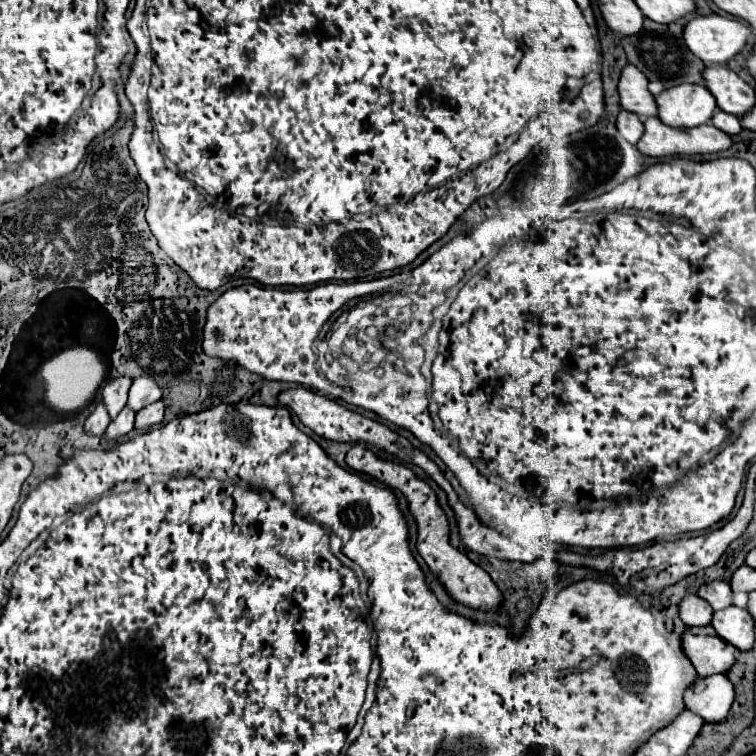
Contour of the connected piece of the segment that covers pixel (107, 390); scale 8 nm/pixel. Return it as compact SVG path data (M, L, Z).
M118 377L118 379L108 381L108 383L102 387L102 399L104 399L104 403L106 403L108 413L110 413L112 419L114 419L114 417L118 415L118 411L126 405L130 385L132 385L132 379L130 379L130 377Z

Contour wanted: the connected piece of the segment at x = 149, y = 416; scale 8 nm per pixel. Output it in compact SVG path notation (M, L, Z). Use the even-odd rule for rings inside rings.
M160 399L160 401L154 401L154 403L146 405L146 407L142 407L142 409L136 413L136 429L138 429L138 431L144 431L144 429L150 429L152 425L162 423L162 419L164 419L164 409L166 409L166 405L164 405L162 399Z

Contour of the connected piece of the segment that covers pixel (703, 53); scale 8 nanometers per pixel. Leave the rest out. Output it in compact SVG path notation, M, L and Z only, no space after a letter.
M722 15L694 17L684 27L684 41L688 49L704 63L728 63L744 45L750 29Z

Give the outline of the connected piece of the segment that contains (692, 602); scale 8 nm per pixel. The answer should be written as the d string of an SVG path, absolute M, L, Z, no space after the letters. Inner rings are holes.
M686 595L678 605L678 613L688 627L710 625L712 621L712 607L698 595Z

